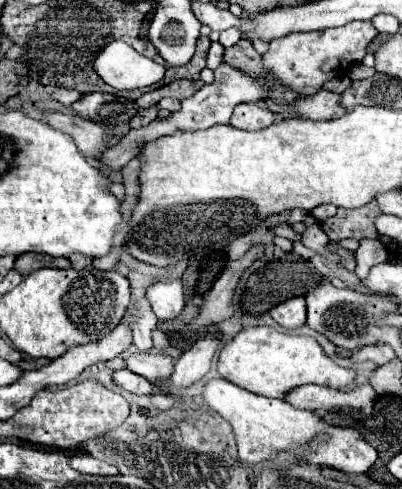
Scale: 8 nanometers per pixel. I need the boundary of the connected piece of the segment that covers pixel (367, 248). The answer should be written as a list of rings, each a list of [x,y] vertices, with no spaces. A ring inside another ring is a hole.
[[[362,238],[364,242],[360,242],[360,248],[356,252],[356,276],[360,280],[364,280],[368,276],[368,270],[374,264],[386,262],[384,258],[384,246],[380,240],[376,238]]]

